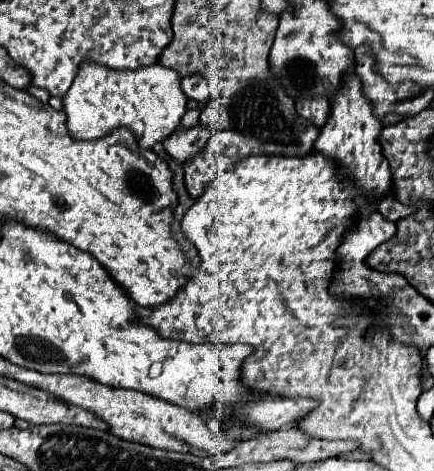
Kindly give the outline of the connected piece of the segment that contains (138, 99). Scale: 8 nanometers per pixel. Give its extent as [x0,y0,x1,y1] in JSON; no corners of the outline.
[62,64,188,150]

